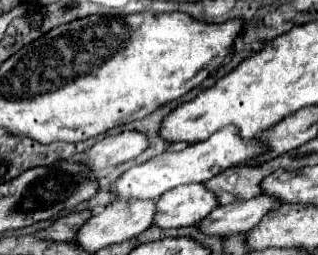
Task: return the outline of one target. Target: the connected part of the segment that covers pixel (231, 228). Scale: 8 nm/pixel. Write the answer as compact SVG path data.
M257 196L243 202L233 202L227 206L217 206L203 222L199 222L199 228L205 234L219 234L219 236L233 236L239 232L253 230L265 214L279 208L283 202L275 196Z

